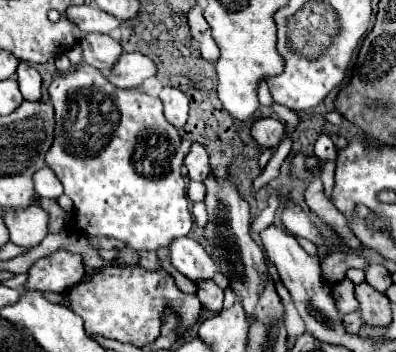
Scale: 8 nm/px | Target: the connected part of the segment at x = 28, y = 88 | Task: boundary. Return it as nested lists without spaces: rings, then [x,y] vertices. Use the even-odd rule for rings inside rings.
[[[20,62],[18,70],[16,70],[16,80],[18,80],[20,92],[26,100],[38,100],[40,98],[42,78],[34,66],[30,66],[28,62]]]

